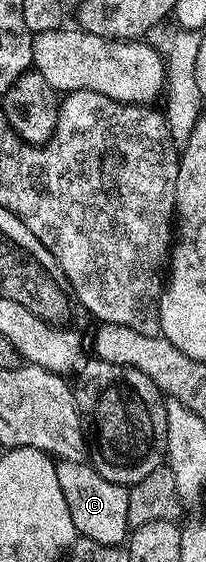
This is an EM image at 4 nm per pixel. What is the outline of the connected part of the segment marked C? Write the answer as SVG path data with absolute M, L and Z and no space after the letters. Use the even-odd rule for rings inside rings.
M59 461L57 468L60 492L64 492L64 500L68 500L68 512L72 512L72 524L79 535L105 546L122 546L132 529L128 520L129 489L104 480L104 476L100 476L89 461Z

